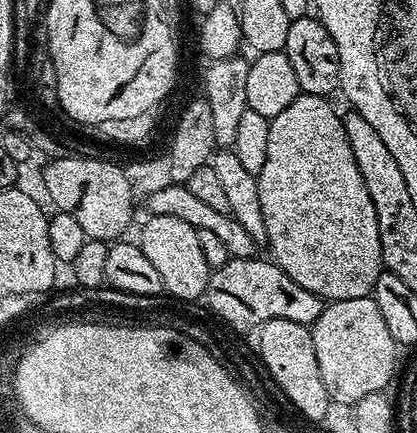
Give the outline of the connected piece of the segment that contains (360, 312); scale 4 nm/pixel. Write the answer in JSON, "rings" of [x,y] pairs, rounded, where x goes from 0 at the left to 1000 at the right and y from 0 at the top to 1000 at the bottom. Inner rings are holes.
{"rings":[[[897,684],[866,691],[818,691],[777,702],[770,727],[755,748],[743,753],[751,774],[751,801],[760,811],[760,848],[770,848],[770,875],[779,885],[779,903],[796,928],[813,926],[830,940],[875,921],[875,912],[921,905],[947,861],[947,813],[952,799],[942,774],[933,774],[933,755],[923,755],[923,737],[906,714]]]}

